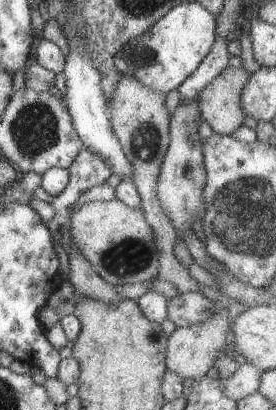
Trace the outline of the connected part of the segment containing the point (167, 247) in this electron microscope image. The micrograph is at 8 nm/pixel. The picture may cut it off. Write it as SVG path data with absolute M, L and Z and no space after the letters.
M123 75L116 84L116 89L108 102L108 114L113 132L122 144L127 158L132 164L134 175L132 180L141 199L141 210L144 212L147 224L152 228L159 251L160 272L157 278L172 284L181 293L201 293L199 283L183 270L179 260L173 253L176 241L176 230L168 215L165 214L157 194L157 181L161 168L162 158L167 152L170 141L170 119L165 109L166 94L158 93L147 88L136 78Z

